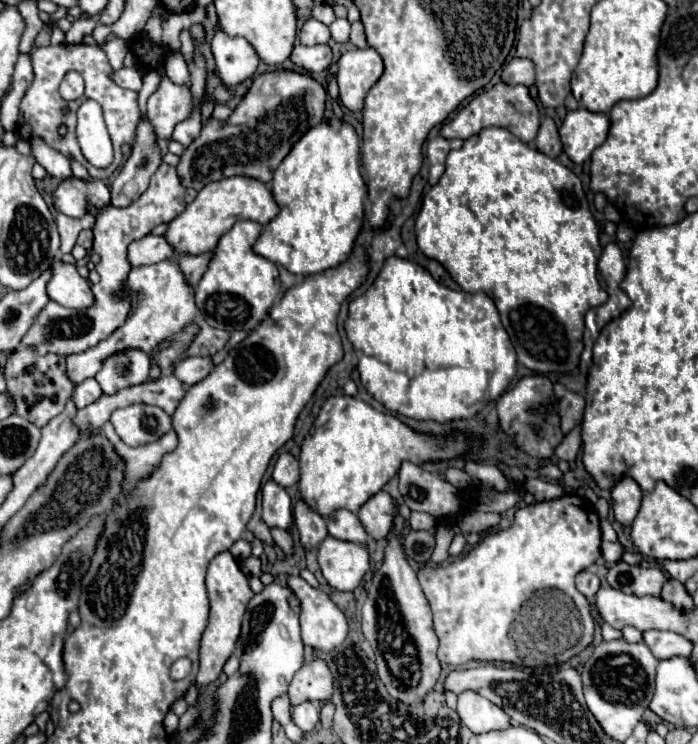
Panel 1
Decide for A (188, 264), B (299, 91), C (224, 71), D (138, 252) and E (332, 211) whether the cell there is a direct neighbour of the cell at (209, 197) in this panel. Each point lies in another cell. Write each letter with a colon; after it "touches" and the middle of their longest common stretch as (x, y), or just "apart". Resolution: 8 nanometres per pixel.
A: touches (194, 255)
B: touches (235, 175)
C: apart
D: touches (168, 245)
E: touches (275, 203)

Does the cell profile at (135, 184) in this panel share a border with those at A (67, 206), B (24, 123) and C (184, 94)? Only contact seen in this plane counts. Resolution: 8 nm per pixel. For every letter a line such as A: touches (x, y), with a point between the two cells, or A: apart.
A: touches (110, 192)
B: touches (117, 170)
C: touches (152, 129)

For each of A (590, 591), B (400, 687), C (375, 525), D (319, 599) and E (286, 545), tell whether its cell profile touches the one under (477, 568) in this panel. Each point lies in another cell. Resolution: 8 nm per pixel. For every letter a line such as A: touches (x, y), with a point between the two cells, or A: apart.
A: touches (578, 589)
B: touches (432, 617)
C: apart
D: apart
E: apart

